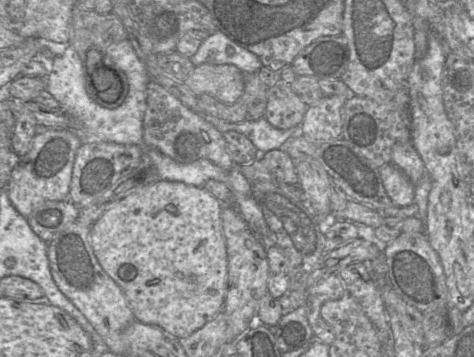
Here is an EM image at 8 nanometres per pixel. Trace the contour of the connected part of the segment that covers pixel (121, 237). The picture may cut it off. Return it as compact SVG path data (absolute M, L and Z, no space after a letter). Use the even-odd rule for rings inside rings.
M160 180L128 194L107 209L92 224L89 233L89 242L93 252L103 270L121 288L135 320L145 324L157 325L174 337L181 338L191 335L224 310L228 286L228 257L221 218L221 211L224 205L232 204L221 203L203 187L195 187L182 182Z

